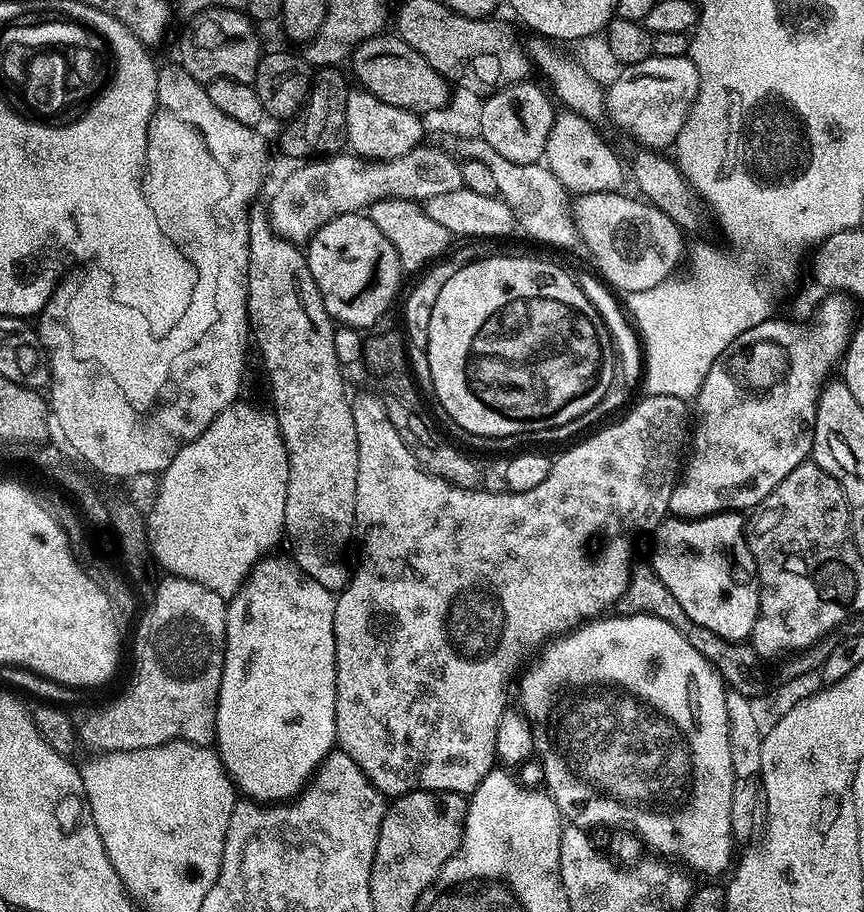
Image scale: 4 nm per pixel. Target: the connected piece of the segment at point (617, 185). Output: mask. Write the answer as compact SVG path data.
M560 110L546 138L544 160L549 170L562 182L565 190L572 194L594 194L595 192L619 192L625 186L626 168L620 165L616 152L600 137L593 121L582 118L576 112Z

